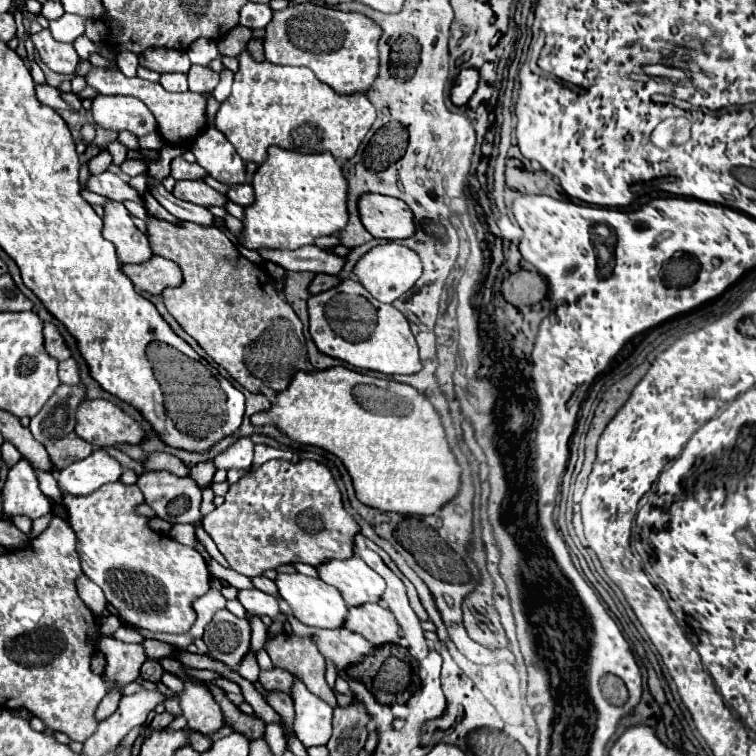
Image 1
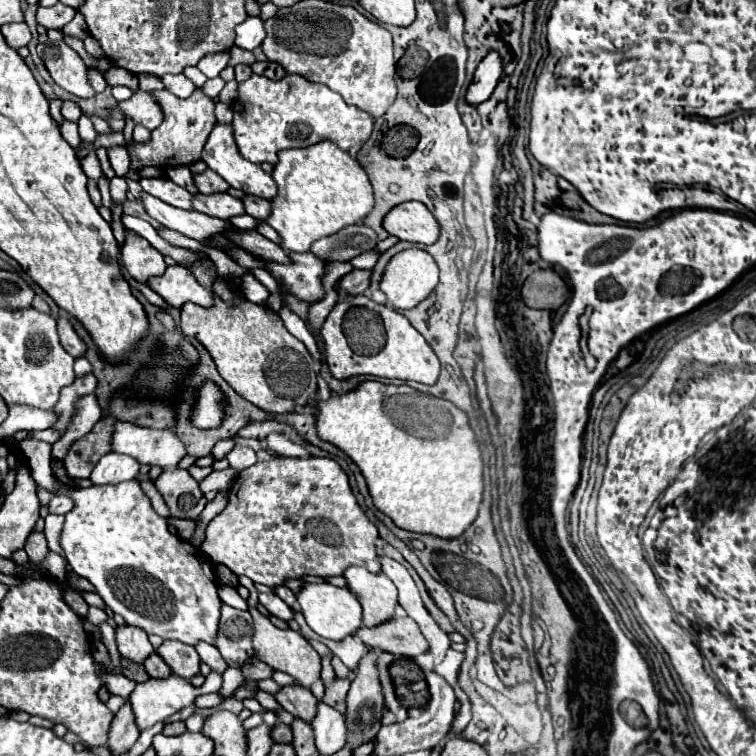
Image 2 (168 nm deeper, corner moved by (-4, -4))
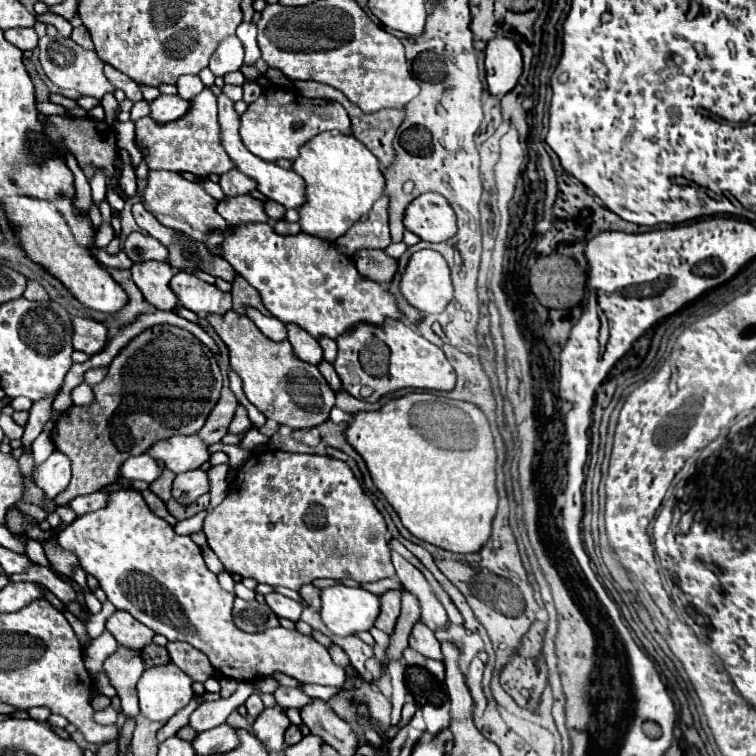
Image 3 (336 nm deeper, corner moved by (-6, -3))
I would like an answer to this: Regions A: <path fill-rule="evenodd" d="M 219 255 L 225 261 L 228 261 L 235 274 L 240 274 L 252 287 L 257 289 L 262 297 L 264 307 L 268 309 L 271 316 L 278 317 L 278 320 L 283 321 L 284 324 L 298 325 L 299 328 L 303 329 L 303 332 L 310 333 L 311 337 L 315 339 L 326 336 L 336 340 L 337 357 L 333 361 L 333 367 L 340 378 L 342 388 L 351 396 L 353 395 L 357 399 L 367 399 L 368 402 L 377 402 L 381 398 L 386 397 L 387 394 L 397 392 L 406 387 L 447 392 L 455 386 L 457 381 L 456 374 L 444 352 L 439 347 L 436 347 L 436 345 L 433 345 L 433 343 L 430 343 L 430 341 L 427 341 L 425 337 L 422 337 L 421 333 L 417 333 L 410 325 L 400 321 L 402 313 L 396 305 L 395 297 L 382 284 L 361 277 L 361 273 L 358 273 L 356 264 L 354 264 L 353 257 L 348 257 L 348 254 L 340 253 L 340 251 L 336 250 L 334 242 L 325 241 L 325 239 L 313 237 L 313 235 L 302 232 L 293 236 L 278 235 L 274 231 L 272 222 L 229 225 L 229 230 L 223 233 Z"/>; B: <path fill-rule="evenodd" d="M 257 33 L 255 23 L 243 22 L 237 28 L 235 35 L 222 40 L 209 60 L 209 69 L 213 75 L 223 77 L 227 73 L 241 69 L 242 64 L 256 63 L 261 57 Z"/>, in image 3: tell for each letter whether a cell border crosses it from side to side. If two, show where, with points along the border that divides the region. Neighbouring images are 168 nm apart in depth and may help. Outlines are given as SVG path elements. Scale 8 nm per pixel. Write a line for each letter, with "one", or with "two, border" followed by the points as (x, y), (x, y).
A: two, border (399, 320), (389, 317), (379, 324), (361, 321), (343, 332), (336, 340)
B: two, border (235, 34), (241, 42), (244, 51), (243, 63)

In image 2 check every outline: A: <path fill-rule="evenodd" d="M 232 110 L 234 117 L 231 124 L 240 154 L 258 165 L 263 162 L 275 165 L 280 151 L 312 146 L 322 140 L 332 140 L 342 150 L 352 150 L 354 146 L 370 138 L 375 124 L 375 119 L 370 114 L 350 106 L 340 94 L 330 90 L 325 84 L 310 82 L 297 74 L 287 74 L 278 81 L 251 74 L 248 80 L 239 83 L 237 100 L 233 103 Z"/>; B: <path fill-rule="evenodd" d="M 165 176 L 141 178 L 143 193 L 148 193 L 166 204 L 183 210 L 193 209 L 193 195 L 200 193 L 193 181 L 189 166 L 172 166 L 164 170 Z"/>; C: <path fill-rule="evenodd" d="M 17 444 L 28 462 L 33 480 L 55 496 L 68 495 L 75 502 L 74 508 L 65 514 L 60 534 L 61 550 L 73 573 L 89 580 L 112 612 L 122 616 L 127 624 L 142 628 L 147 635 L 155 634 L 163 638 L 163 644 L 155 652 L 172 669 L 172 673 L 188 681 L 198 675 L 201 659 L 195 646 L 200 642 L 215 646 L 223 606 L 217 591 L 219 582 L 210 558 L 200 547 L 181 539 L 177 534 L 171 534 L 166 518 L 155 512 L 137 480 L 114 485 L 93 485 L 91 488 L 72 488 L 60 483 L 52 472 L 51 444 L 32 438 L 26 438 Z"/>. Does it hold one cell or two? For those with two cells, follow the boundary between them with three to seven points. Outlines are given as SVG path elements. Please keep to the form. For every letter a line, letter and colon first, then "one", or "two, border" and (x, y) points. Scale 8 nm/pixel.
A: one
B: two, border (165, 176), (185, 187), (193, 194)
C: two, border (164, 640), (175, 639), (191, 644), (194, 647)

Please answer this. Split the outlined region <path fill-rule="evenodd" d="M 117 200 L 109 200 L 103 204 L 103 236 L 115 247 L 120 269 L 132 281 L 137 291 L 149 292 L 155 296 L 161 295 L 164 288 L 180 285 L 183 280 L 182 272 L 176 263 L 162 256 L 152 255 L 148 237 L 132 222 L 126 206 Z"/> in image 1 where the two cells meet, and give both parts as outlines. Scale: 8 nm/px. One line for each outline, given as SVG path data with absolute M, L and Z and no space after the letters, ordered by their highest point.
M107 199L103 204L103 236L114 245L121 264L147 262L153 256L148 237L136 228L122 203Z
M151 256L147 262L121 264L120 269L137 291L161 295L164 288L180 285L182 272L176 263L162 256Z

